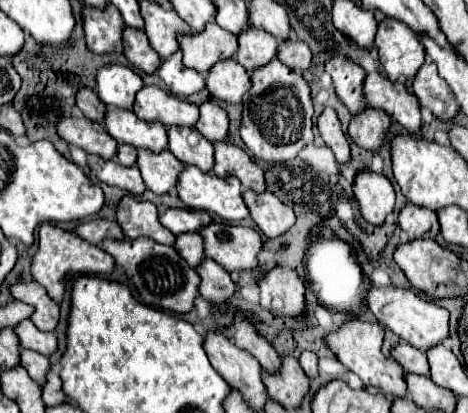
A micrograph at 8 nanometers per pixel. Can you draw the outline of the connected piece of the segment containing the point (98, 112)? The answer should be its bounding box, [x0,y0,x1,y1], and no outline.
[77,89,107,121]

